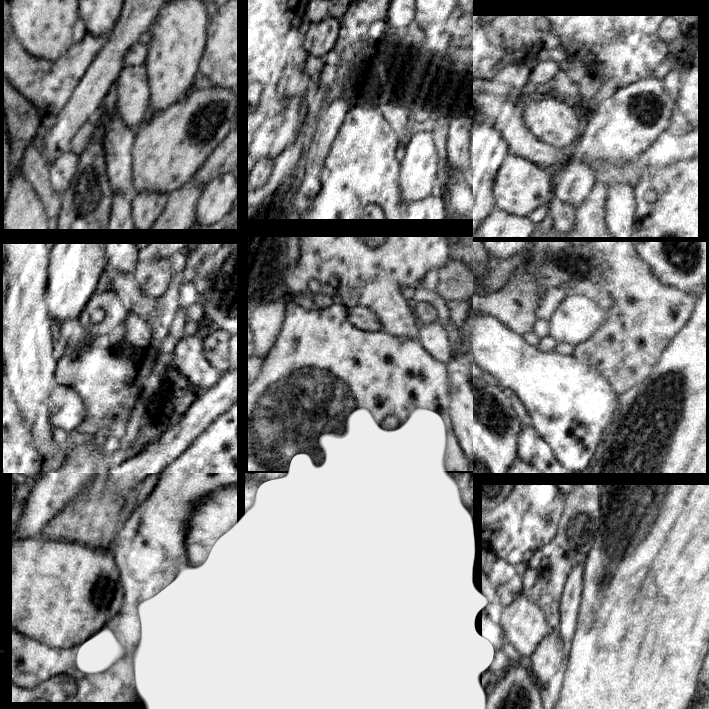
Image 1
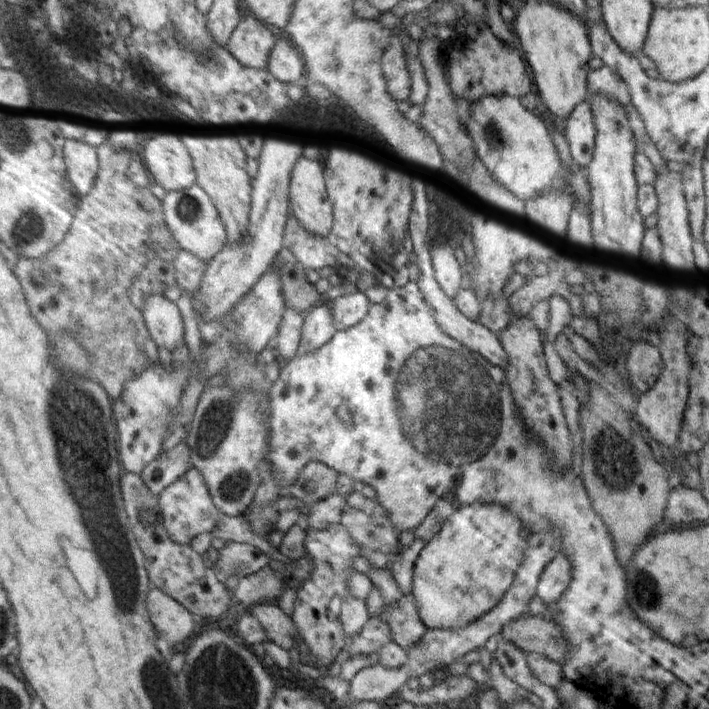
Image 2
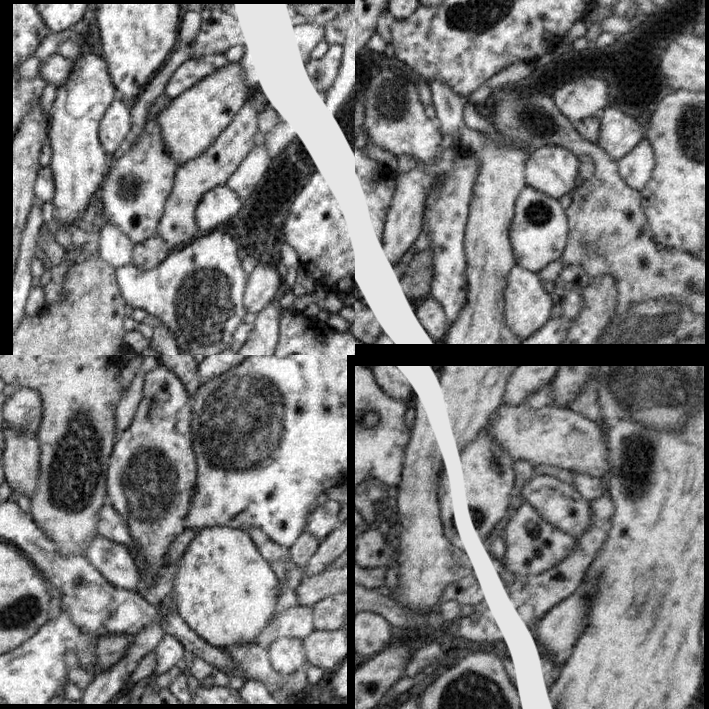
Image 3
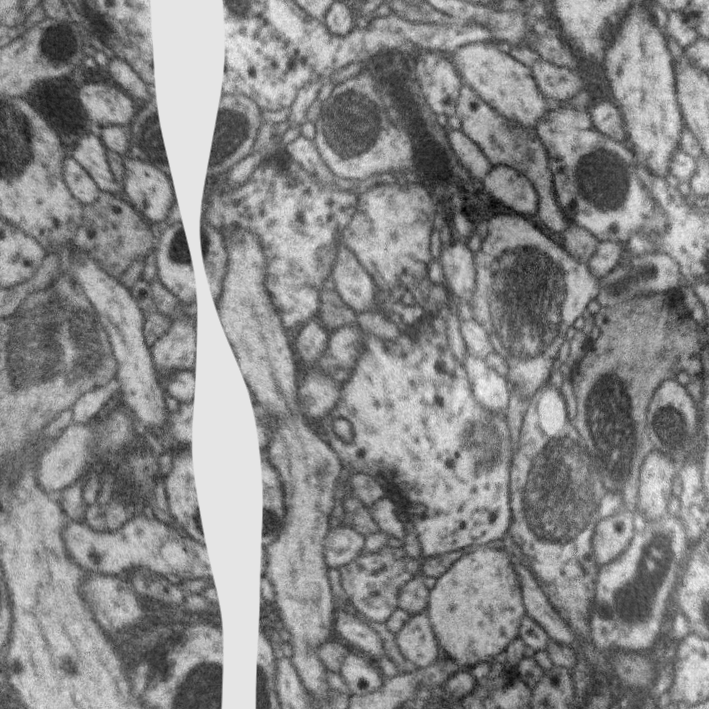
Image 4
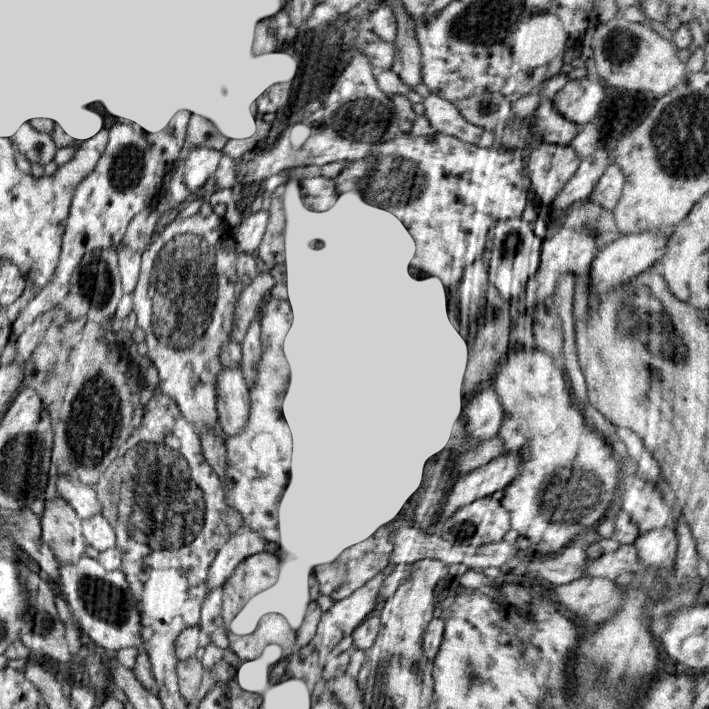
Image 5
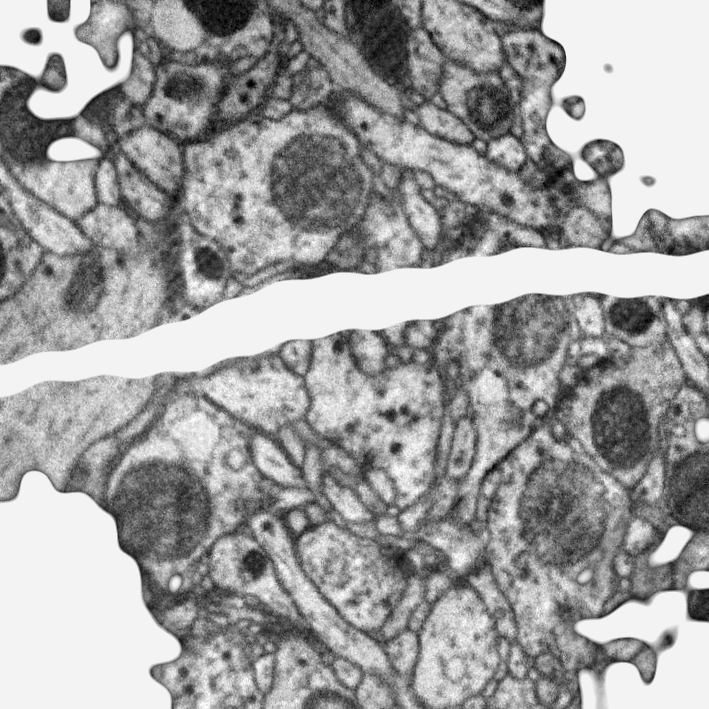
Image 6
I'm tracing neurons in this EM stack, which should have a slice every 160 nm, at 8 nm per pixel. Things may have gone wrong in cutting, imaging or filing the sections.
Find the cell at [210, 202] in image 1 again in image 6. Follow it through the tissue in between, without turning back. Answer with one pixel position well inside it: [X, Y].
[507, 152]

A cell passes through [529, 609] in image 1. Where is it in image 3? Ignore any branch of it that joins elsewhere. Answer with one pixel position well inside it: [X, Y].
[310, 591]

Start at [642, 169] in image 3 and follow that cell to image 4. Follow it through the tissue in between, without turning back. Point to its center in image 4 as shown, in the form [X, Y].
[80, 184]

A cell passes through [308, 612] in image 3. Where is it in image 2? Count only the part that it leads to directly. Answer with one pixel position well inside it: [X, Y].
[404, 627]

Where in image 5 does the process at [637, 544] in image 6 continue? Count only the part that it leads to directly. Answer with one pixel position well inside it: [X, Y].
[99, 533]

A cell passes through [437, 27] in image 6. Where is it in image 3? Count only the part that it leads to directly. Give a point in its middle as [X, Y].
[194, 121]

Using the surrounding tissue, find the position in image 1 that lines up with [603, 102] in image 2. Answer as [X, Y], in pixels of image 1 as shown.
[114, 73]

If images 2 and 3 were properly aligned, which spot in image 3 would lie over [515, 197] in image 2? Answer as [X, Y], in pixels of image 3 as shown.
[175, 186]

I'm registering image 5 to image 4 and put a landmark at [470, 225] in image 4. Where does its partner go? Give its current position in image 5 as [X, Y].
[236, 207]

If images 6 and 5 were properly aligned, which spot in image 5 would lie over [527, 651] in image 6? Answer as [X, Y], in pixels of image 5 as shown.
[196, 628]

